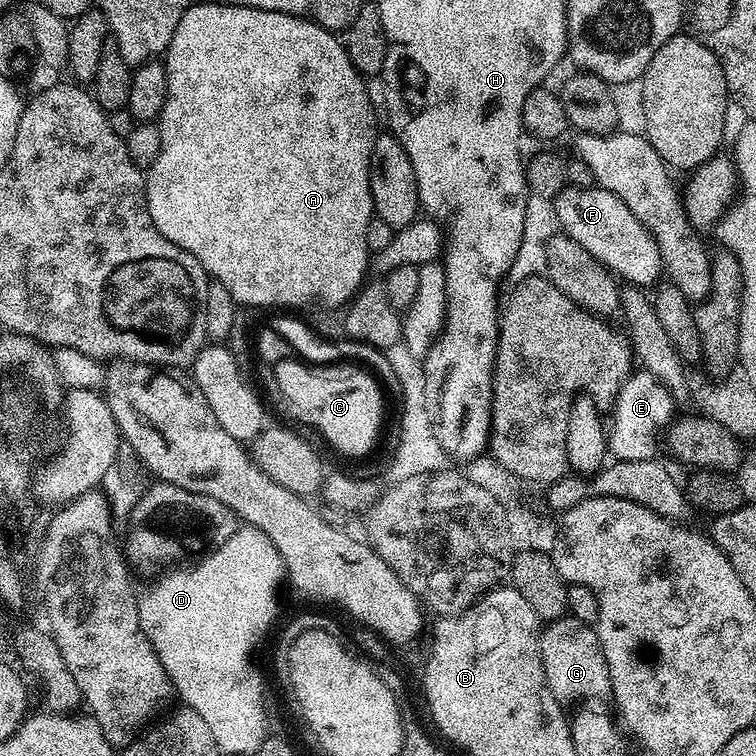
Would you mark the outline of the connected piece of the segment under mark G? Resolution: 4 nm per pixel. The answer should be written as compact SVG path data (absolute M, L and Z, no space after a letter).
M571 614L547 621L540 633L540 653L550 694L554 694L560 705L604 702L600 700L607 701L611 697L610 666L606 666L606 654L602 654L600 639L593 625L582 622Z

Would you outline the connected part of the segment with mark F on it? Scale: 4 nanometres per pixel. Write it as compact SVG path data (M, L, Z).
M565 186L556 196L554 203L560 223L559 231L574 238L574 242L578 242L582 250L590 253L599 264L604 265L621 281L632 286L648 286L644 284L655 285L661 279L659 276L665 271L664 259L656 240L650 230L646 230L646 226L642 226L642 222L638 222L638 218L630 214L630 206L626 206L622 198L599 186Z

